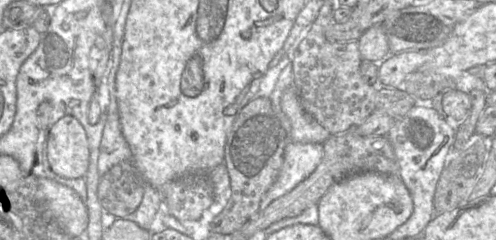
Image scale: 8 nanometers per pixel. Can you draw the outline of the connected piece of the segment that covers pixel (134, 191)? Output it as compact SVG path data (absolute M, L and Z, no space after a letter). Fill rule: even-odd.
M120 162L100 177L99 202L114 216L132 214L142 202L146 184L134 162Z

